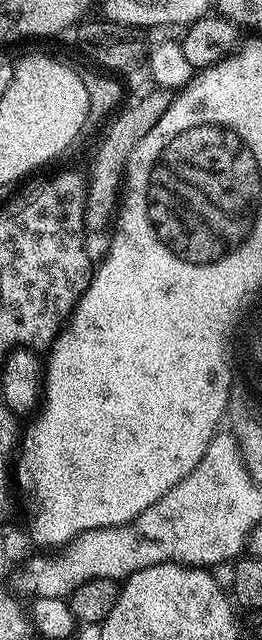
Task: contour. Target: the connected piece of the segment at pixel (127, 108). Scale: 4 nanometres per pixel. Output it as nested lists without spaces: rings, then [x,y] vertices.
[[[151,87],[149,91],[141,89],[126,94],[122,107],[116,112],[117,117],[106,129],[101,143],[91,161],[91,169],[87,171],[84,194],[84,216],[88,224],[97,227],[112,220],[116,210],[119,193],[122,161],[136,147],[137,141],[156,124],[172,104],[175,93],[168,87]]]

